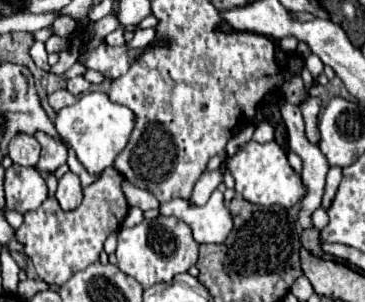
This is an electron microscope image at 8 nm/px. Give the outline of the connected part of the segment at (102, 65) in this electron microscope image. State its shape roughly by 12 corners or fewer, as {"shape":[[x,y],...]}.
{"shape":[[171,39],[153,41],[143,49],[111,47],[101,41],[83,43],[79,59],[105,81],[127,73],[129,65],[149,47],[167,47]]}

